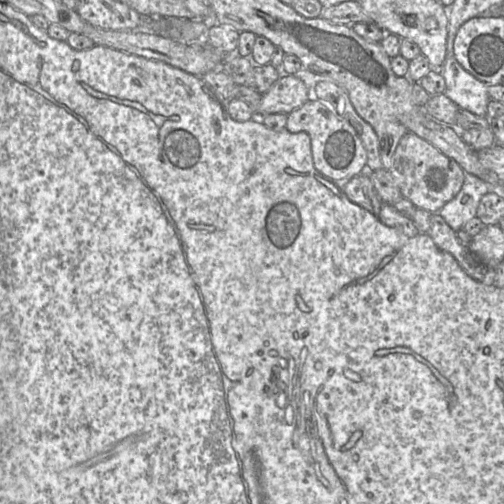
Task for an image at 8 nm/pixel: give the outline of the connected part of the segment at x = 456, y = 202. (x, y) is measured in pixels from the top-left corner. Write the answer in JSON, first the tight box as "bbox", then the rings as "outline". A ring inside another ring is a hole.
{"bbox":[438,173,489,232],"outline":[[[466,173],[460,191],[438,213],[455,232],[459,231],[467,221],[476,216],[481,198],[489,192],[488,182]]]}

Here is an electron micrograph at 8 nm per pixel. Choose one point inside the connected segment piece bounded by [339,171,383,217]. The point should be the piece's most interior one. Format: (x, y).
(359, 189)

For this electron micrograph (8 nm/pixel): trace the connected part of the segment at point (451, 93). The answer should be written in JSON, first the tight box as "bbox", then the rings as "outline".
{"bbox":[442,46,490,117],"outline":[[[453,46],[446,47],[446,57],[442,65],[445,79],[444,94],[460,109],[468,110],[479,117],[487,115],[490,97],[488,85],[467,72],[456,60]]]}

